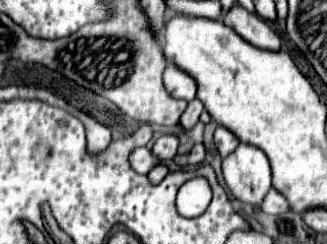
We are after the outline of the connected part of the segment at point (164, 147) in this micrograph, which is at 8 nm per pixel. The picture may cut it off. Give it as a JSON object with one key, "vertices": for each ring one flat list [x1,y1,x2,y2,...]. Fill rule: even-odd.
{"vertices":[[160,136,152,148,154,156,158,156,160,160,172,160,178,152,178,146,180,146,180,140,178,136]]}

